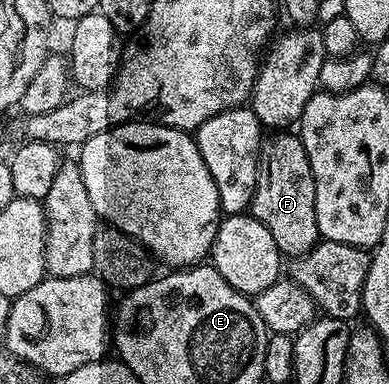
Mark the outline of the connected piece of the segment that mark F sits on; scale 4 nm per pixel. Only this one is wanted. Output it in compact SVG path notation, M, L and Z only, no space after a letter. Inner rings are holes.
M271 132L259 145L259 175L249 213L269 228L280 255L288 259L300 258L321 241L315 211L313 172L309 168L305 144L298 133Z

